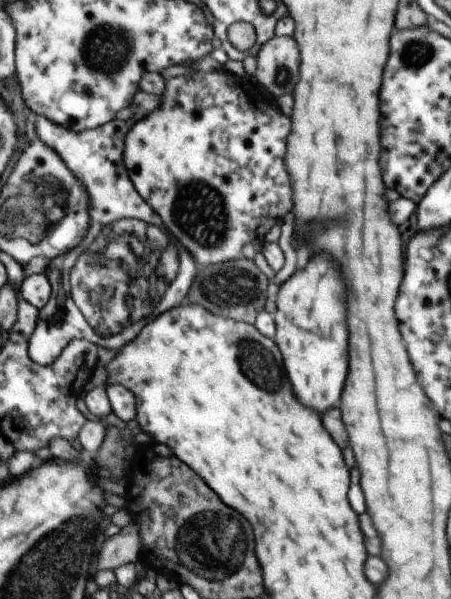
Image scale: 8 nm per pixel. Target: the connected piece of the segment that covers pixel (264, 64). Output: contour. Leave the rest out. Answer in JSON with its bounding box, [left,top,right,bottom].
[255,36,300,98]

